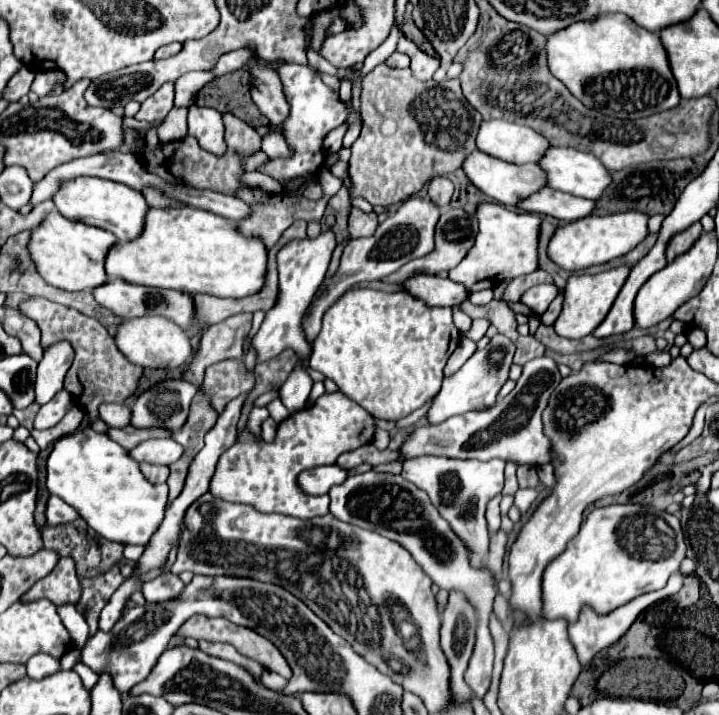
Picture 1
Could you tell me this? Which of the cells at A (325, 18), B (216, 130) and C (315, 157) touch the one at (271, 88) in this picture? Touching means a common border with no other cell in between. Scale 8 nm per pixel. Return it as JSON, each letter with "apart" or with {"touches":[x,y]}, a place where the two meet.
{"A":"apart","B":"apart","C":{"touches":[285,96]}}

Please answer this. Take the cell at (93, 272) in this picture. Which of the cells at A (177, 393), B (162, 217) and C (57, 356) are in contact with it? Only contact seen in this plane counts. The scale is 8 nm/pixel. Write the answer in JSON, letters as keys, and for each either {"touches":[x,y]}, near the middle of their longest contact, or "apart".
{"A":"apart","B":{"touches":[104,260]},"C":"apart"}

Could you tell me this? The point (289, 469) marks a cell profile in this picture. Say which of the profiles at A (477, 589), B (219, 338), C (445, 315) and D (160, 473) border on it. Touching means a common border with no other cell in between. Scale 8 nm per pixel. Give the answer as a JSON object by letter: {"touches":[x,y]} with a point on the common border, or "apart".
{"A":{"touches":[329,502]},"B":"apart","C":{"touches":[356,402]},"D":"apart"}

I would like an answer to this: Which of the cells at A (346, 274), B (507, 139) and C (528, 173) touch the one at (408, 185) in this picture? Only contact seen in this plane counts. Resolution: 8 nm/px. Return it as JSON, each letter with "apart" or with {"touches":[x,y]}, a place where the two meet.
{"A":{"touches":[405,200]},"B":{"touches":[477,133]},"C":{"touches":[467,157]}}

